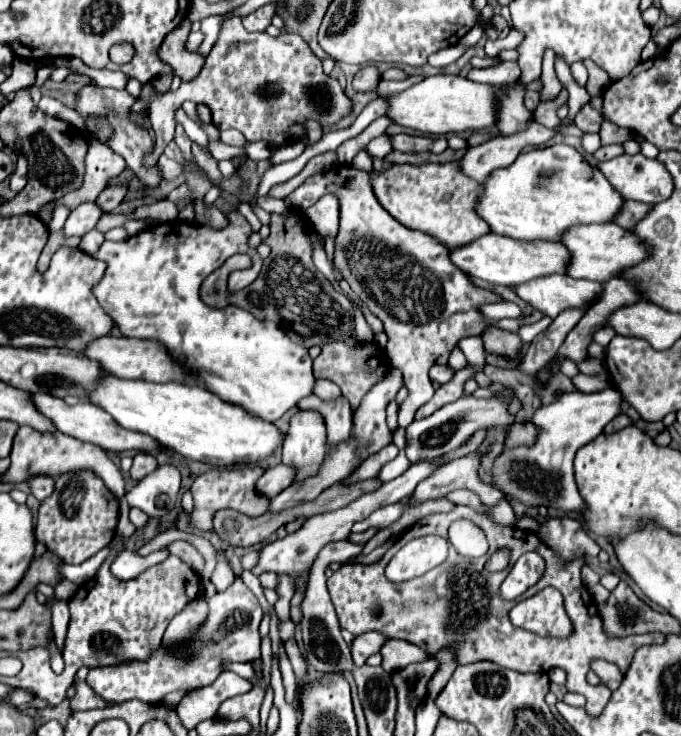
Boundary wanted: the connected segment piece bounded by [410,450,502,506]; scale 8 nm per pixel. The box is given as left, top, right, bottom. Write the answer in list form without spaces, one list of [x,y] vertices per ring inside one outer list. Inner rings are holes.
[[[472,452],[460,460],[448,462],[440,468],[436,468],[436,472],[432,472],[432,476],[428,476],[428,480],[422,480],[414,494],[412,494],[412,504],[416,506],[424,500],[432,500],[432,498],[444,498],[448,492],[458,490],[458,488],[468,488],[474,490],[486,504],[496,504],[502,500],[502,494],[496,492],[494,488],[486,486],[480,478],[478,478],[478,464],[480,464],[480,452]]]

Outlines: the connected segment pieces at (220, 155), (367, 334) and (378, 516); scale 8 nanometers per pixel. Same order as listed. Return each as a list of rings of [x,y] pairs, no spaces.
[[[208,140],[208,150],[214,160],[234,160],[238,156],[246,156],[246,150],[242,146],[228,146],[222,140]]]
[[[351,302],[351,306],[353,309],[354,323],[355,323],[355,331],[357,335],[357,339],[360,342],[370,342],[374,338],[374,334],[367,324],[363,314],[360,310],[358,310],[355,305]]]
[[[390,504],[390,506],[384,506],[384,508],[380,508],[380,510],[372,512],[372,516],[368,516],[368,518],[356,522],[356,524],[352,526],[352,532],[366,532],[366,530],[372,528],[372,526],[386,528],[388,524],[392,524],[394,520],[398,520],[406,508],[410,508],[410,506],[402,506],[402,504]]]

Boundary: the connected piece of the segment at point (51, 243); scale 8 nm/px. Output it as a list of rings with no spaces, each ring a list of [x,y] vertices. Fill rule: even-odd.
[[[63,229],[50,232],[46,248],[42,250],[40,260],[38,260],[38,264],[36,264],[38,272],[46,272],[46,270],[48,270],[50,258],[52,258],[52,254],[54,254],[60,246],[78,247],[78,242],[80,242],[80,238],[64,236]]]

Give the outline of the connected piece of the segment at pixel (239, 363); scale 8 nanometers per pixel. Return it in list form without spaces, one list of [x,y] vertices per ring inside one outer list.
[[[232,208],[226,212],[228,224],[220,230],[214,230],[206,224],[192,224],[174,220],[168,224],[156,224],[146,230],[142,230],[136,236],[130,236],[122,242],[104,242],[92,258],[100,258],[108,264],[102,280],[94,286],[94,296],[108,312],[108,316],[114,320],[118,330],[128,338],[140,338],[140,340],[156,340],[160,342],[168,354],[184,366],[196,380],[212,394],[220,396],[224,402],[244,408],[256,418],[274,422],[280,416],[284,416],[294,404],[308,396],[314,388],[314,374],[312,374],[312,358],[308,350],[296,342],[290,340],[290,336],[278,326],[268,320],[256,320],[250,312],[244,312],[238,306],[228,306],[224,310],[210,308],[200,300],[200,284],[202,280],[220,268],[232,254],[248,254],[252,258],[250,270],[236,270],[228,276],[228,290],[242,290],[250,286],[262,268],[262,258],[254,248],[248,246],[248,236],[252,234],[252,228],[248,220]]]

